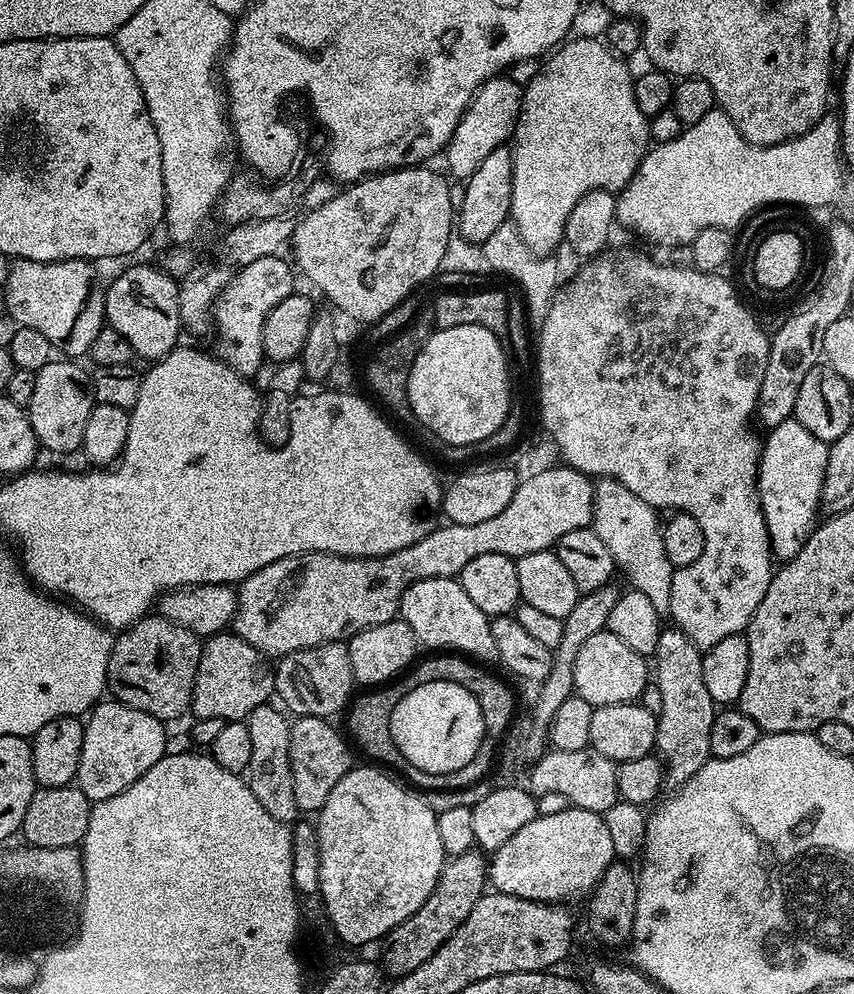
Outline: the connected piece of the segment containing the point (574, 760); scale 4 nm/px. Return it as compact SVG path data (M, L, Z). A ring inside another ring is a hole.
M591 746L582 750L558 751L551 749L547 752L549 753L543 753L538 758L541 759L535 764L530 774L528 788L534 796L563 794L573 807L601 814L617 805L619 801L617 772L616 765L612 760L595 751Z

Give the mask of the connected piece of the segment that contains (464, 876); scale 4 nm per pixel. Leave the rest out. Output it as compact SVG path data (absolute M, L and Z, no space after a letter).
M473 850L451 857L440 872L430 898L426 898L418 911L406 918L406 922L394 926L394 930L388 933L383 967L386 972L388 967L389 977L399 978L418 970L426 958L433 956L447 942L450 934L454 934L454 930L466 922L466 914L474 910L474 902L484 895L488 883L488 860L483 851Z

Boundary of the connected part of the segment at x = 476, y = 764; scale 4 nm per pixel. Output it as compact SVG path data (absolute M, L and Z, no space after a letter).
M428 654L428 657L424 661L422 660L407 673L407 676L409 675L408 682L404 681L404 678L397 678L383 686L361 691L364 693L361 696L359 693L352 700L346 709L346 717L348 716L347 735L357 749L360 747L372 759L369 761L375 762L393 773L401 772L401 774L396 774L403 777L413 789L468 788L471 784L478 783L487 772L489 775L493 771L494 761L498 756L497 741L495 744L492 738L484 739L482 746L478 746L478 754L474 754L474 758L470 758L470 762L466 762L466 766L462 766L462 770L451 772L445 776L428 776L426 770L418 770L418 766L410 766L410 762L406 762L406 758L402 758L402 750L398 750L398 746L392 744L392 735L388 729L388 719L392 717L394 706L398 706L400 699L408 693L410 685L415 686L426 682L438 682L439 680L458 682L458 686L466 686L466 690L470 690L470 694L474 694L474 698L478 698L478 706L482 710L482 718L484 719L487 735L500 738L507 733L513 723L512 715L516 712L516 700L512 697L511 690L494 673L487 672L484 669L487 667L481 666L477 661L463 654Z

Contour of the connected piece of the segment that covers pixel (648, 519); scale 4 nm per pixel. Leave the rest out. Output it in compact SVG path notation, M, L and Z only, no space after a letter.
M601 479L595 485L594 495L594 514L590 525L592 531L602 538L606 545L606 550L614 558L617 569L629 580L631 587L636 590L643 589L644 585L644 564L652 568L658 560L658 520L657 513L646 510L646 505L642 498L630 494L626 486L622 486L617 480Z

